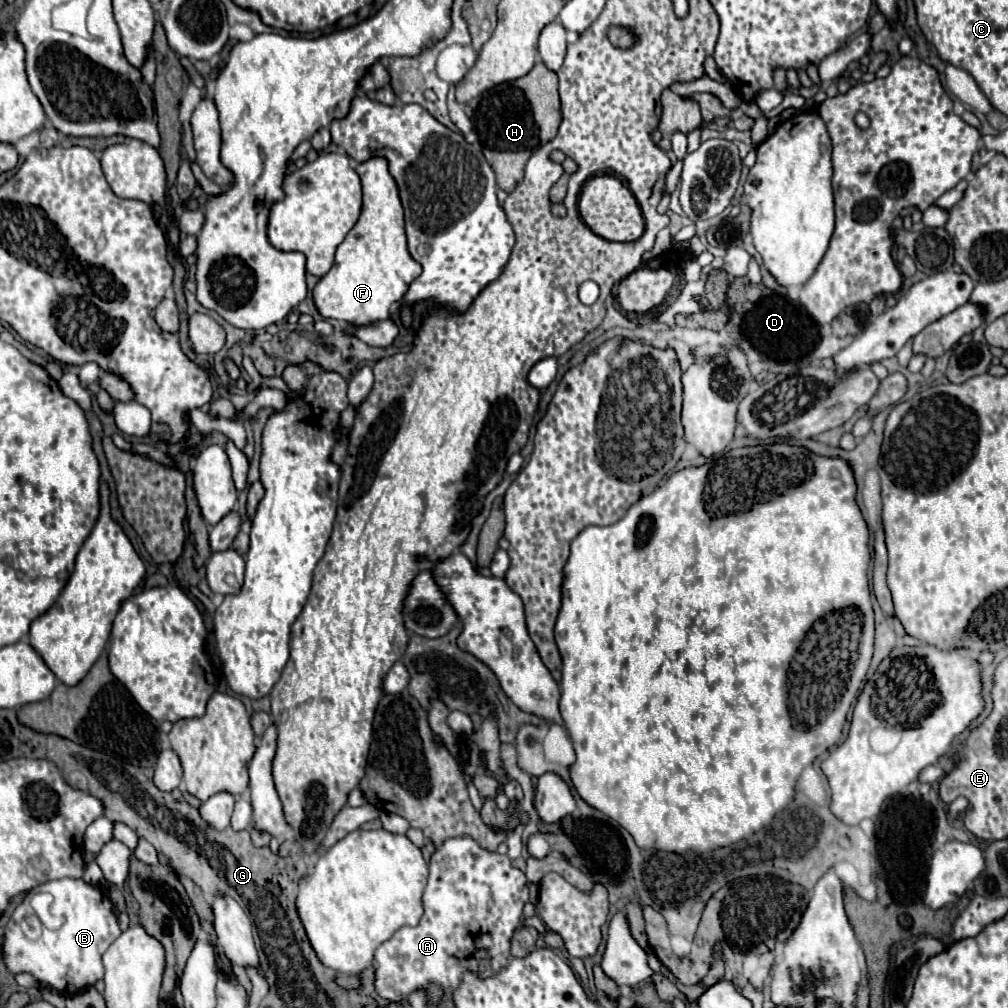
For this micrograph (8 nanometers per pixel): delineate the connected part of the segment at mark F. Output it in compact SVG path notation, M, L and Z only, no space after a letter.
M372 157L358 163L356 173L362 179L364 191L362 213L358 223L338 245L332 269L314 287L314 303L322 317L366 325L388 319L390 305L404 297L410 283L422 273L422 267L408 253L404 209L396 181L388 171L388 161L384 157Z

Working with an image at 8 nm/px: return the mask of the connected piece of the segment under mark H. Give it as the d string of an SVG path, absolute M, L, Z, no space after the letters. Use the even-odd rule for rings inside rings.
M536 63L528 75L498 85L480 97L480 105L474 113L474 129L480 137L484 157L496 173L500 189L510 193L522 181L526 161L538 147L556 137L560 121L558 77L542 63Z

